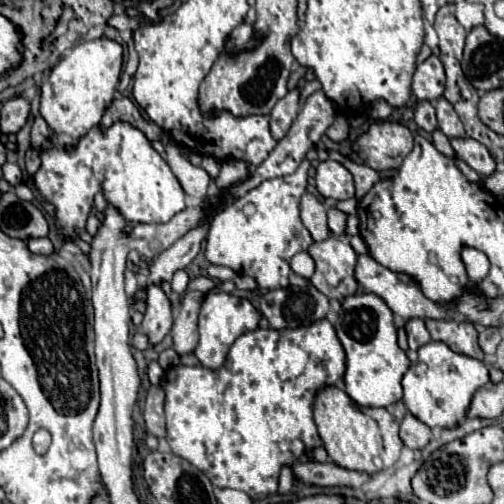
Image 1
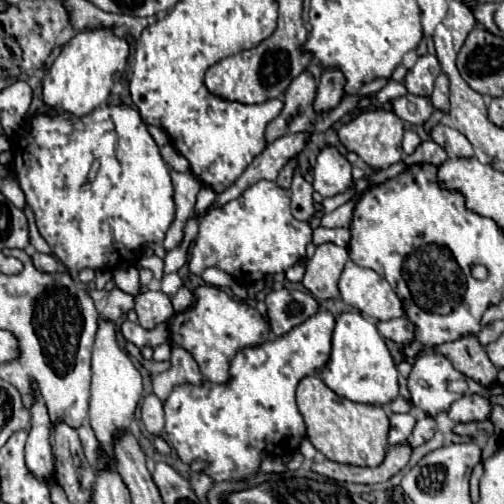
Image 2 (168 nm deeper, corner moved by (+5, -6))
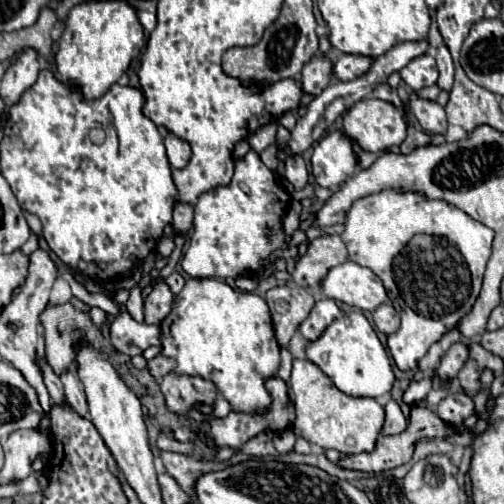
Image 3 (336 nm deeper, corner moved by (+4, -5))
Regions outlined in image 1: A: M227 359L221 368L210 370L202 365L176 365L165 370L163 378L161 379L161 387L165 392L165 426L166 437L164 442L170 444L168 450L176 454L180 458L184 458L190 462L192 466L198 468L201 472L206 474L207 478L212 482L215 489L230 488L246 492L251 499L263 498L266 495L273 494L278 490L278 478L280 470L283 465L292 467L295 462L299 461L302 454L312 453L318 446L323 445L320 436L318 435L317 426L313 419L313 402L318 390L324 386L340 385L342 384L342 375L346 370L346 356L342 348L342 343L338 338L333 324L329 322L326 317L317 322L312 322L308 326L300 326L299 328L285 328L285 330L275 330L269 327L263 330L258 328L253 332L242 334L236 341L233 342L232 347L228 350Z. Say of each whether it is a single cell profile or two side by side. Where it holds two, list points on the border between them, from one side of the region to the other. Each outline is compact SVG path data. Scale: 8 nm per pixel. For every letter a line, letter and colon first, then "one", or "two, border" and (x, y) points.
A: one

